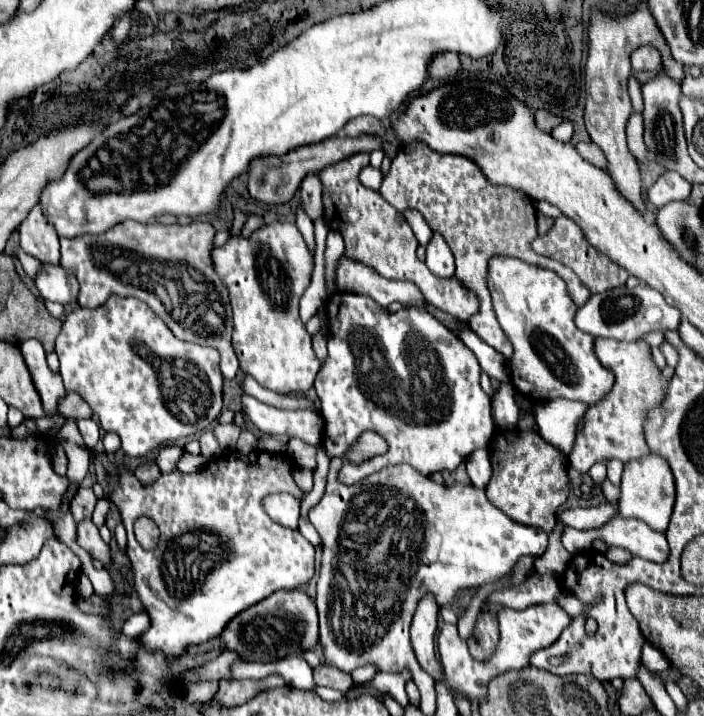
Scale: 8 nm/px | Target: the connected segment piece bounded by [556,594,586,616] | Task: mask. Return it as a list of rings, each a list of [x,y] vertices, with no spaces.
[[[562,594],[556,602],[560,604],[560,608],[568,610],[572,616],[574,616],[574,614],[584,614],[584,610],[586,610],[586,608],[580,604],[580,600],[572,598],[572,594]]]

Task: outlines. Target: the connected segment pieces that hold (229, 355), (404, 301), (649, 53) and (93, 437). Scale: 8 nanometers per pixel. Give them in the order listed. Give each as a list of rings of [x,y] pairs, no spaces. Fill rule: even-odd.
[[[124,220],[96,236],[60,238],[60,264],[78,278],[82,308],[96,308],[110,294],[140,298],[160,314],[176,338],[218,348],[220,372],[226,380],[232,380],[238,374],[238,358],[230,344],[232,306],[226,286],[212,268],[214,234],[216,230],[208,222],[164,226],[158,222],[140,224]],[[182,280],[194,282],[190,302],[182,302]]]
[[[342,258],[336,270],[336,288],[338,292],[366,294],[384,308],[392,302],[400,302],[406,308],[426,310],[426,298],[416,286],[412,286],[412,282],[380,278],[380,274],[376,274],[372,268],[348,258]]]
[[[642,46],[640,50],[636,50],[636,54],[632,54],[632,70],[660,74],[662,72],[660,54],[656,54],[656,50],[652,50],[652,46]]]
[[[80,420],[78,422],[78,430],[80,430],[80,434],[84,438],[84,444],[88,448],[94,448],[98,444],[98,440],[100,440],[100,426],[96,422],[92,422],[92,420]]]

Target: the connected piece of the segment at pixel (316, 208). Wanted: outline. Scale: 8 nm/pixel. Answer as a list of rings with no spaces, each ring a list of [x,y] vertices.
[[[310,174],[304,178],[304,182],[300,184],[300,200],[302,200],[304,212],[312,220],[322,218],[322,186],[318,180],[318,174]]]

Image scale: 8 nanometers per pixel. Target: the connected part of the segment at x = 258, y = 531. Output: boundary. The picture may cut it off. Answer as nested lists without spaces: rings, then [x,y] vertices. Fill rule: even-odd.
[[[252,452],[248,458],[230,454],[222,460],[210,462],[198,474],[182,474],[174,470],[162,474],[160,480],[154,482],[150,488],[144,488],[136,480],[134,472],[126,468],[126,464],[120,464],[120,470],[116,474],[108,472],[108,498],[118,506],[122,524],[128,532],[126,554],[134,572],[134,590],[146,614],[150,616],[150,628],[138,636],[140,646],[144,646],[146,652],[160,650],[166,656],[180,658],[188,652],[190,646],[200,646],[220,636],[226,624],[242,610],[268,598],[276,590],[292,590],[312,578],[312,544],[304,542],[304,536],[300,532],[276,524],[262,508],[262,500],[272,492],[296,494],[296,484],[292,480],[292,462],[282,460],[280,456],[272,456],[266,462],[272,464],[272,468],[268,468],[260,466],[260,456],[260,452]],[[140,516],[152,518],[160,528],[160,542],[152,552],[142,550],[134,538],[132,524]]]

